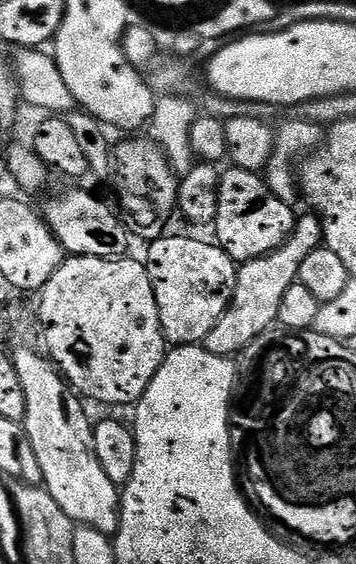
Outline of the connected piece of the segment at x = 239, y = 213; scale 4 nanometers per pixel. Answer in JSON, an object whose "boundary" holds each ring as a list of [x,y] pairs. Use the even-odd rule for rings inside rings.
{"boundary":[[[230,167],[230,170],[222,173],[222,182],[218,188],[218,206],[213,223],[216,244],[235,263],[268,255],[290,237],[296,224],[294,212],[292,206],[270,190],[270,184],[261,172]]]}

